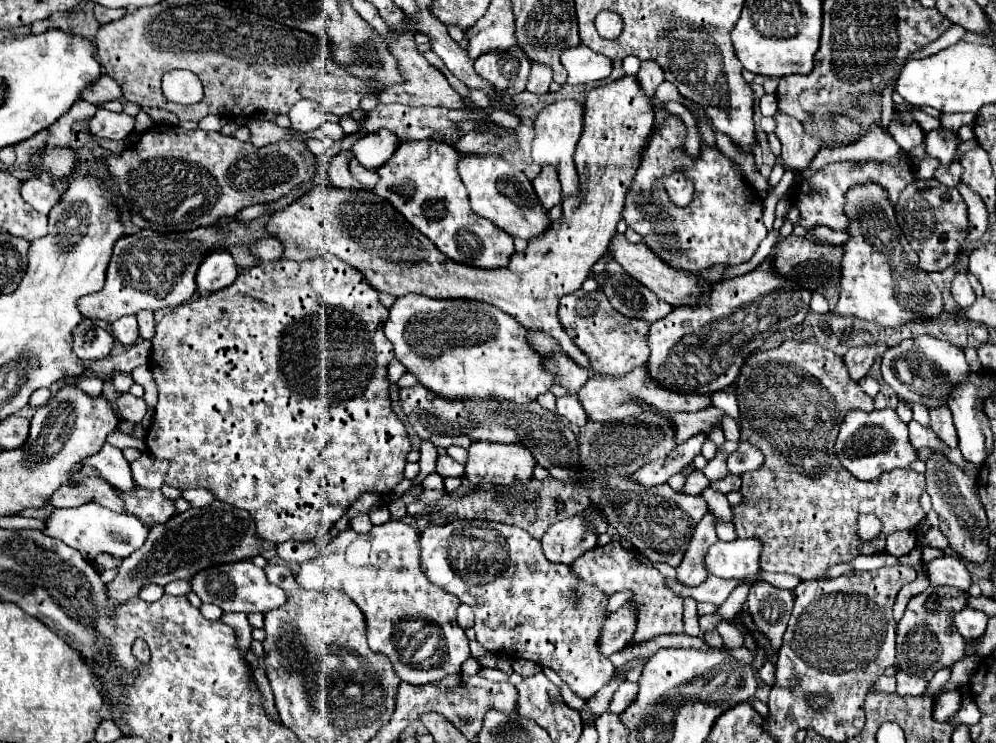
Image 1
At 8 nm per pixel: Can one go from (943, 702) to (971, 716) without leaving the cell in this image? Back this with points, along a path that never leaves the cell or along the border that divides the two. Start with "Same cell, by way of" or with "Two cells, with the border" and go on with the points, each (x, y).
Two cells, with the border (948, 721), (952, 720), (952, 718), (954, 718), (954, 716), (956, 716), (956, 714), (960, 712), (962, 705), (962, 696)

